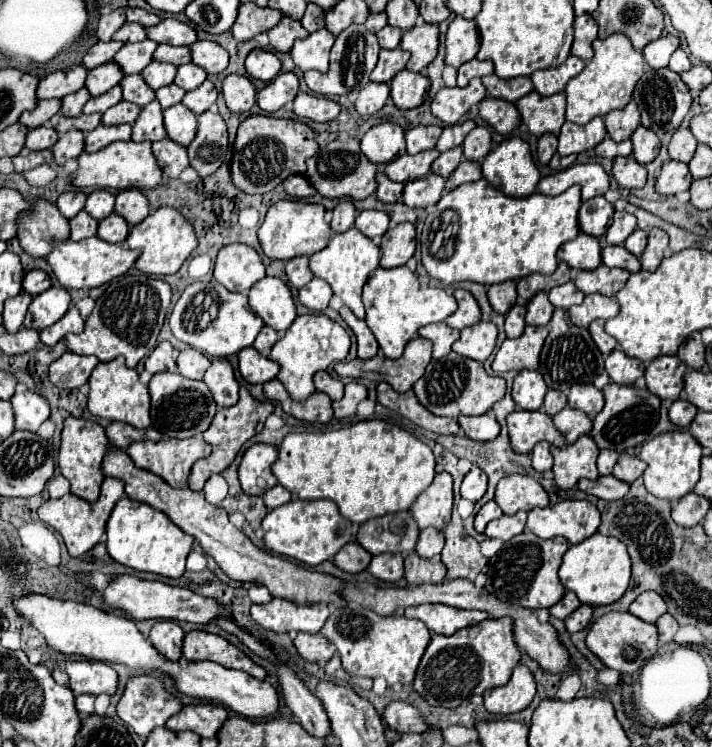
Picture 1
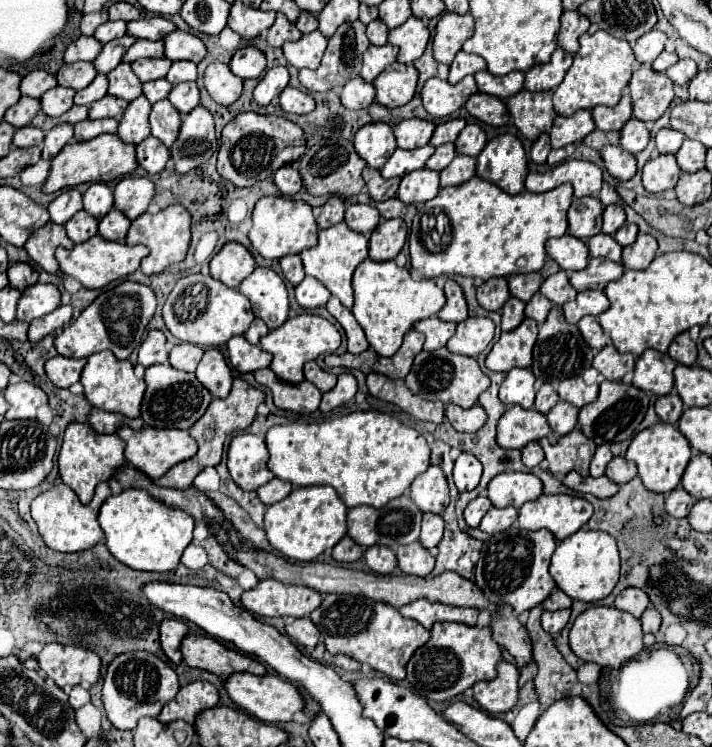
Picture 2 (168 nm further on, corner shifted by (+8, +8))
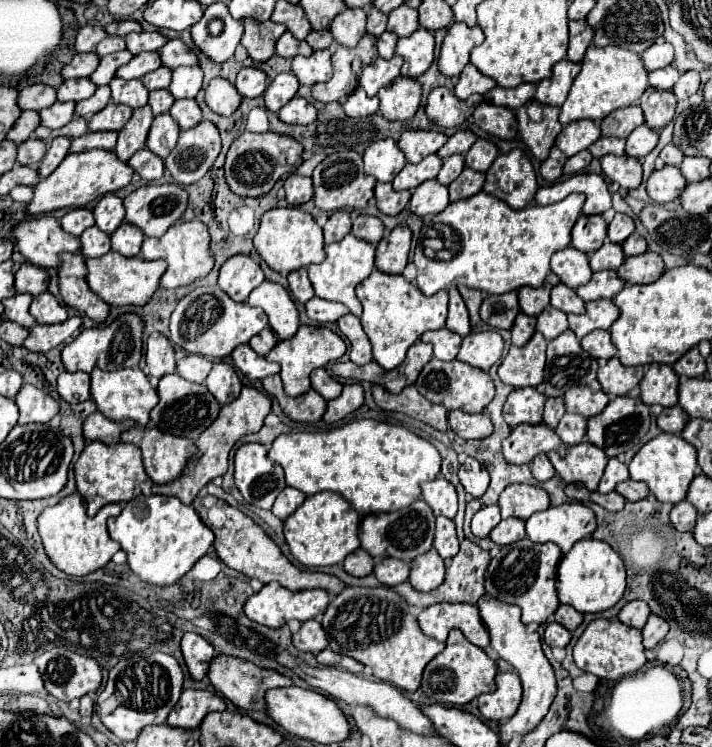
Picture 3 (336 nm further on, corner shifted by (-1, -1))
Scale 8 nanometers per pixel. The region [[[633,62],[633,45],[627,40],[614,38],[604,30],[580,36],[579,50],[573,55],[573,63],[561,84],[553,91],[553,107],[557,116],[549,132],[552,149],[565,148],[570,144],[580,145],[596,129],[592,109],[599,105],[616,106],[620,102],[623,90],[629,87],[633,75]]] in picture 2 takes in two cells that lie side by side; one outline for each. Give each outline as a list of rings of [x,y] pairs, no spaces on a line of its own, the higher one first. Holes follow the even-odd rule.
[[[598,30],[595,34],[586,33],[579,38],[579,50],[573,55],[573,63],[562,79],[558,88],[553,91],[553,107],[557,115],[572,116],[578,110],[591,110],[596,106],[616,106],[623,95],[623,90],[629,87],[629,80],[633,75],[632,63],[635,62],[633,45],[627,40],[614,38],[612,34]]]
[[[578,110],[572,116],[557,115],[549,132],[551,147],[561,149],[570,144],[580,145],[595,129],[591,110]]]

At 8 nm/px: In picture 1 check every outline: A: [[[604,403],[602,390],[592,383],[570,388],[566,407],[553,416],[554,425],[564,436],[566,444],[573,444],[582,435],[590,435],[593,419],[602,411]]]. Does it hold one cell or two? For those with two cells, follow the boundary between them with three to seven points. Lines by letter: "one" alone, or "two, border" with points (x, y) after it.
A: two, border (566, 405), (580, 409), (592, 419)

